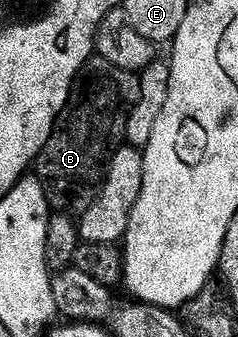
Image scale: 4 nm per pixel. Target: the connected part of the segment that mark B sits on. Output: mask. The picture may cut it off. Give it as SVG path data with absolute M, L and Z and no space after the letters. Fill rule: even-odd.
M98 57L91 58L84 65L75 86L71 88L67 104L63 106L63 114L55 122L49 141L43 146L43 152L33 164L34 174L43 180L43 187L56 212L70 213L78 217L89 209L89 205L93 205L93 201L99 196L103 180L107 177L107 165L113 154L110 143L111 134L115 131L115 122L118 121L119 115L120 119L130 115L137 100L139 100L139 75L136 72L117 69L117 65Z

